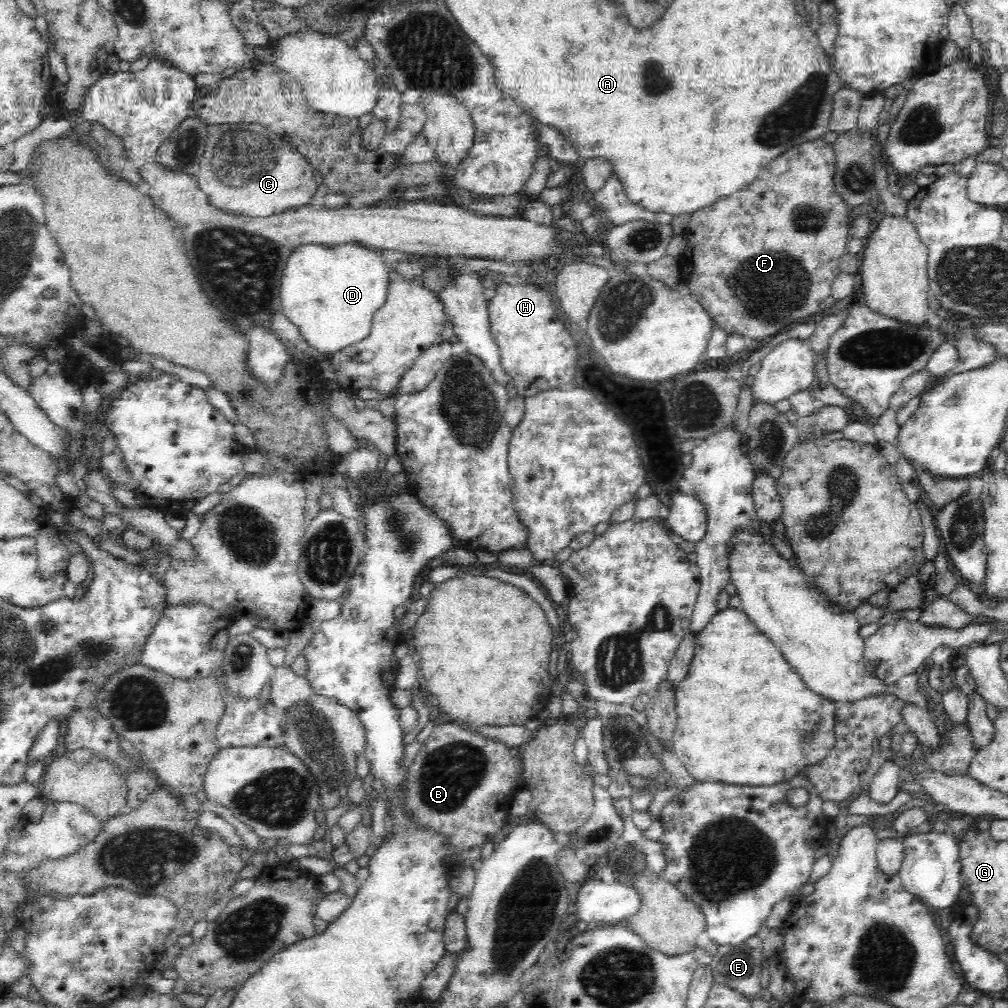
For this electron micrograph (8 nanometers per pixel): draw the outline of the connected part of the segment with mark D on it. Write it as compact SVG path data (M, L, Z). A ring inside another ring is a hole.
M357 243L324 248L317 244L306 244L296 248L290 256L283 273L280 296L285 315L294 323L312 347L330 356L336 351L360 342L369 335L373 315L386 303L392 272L377 250L362 247Z

